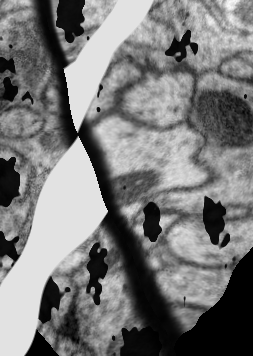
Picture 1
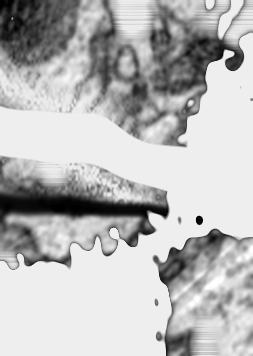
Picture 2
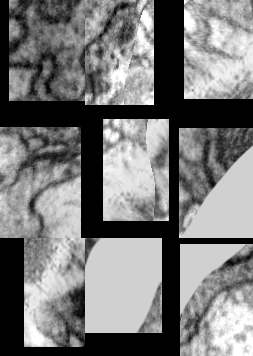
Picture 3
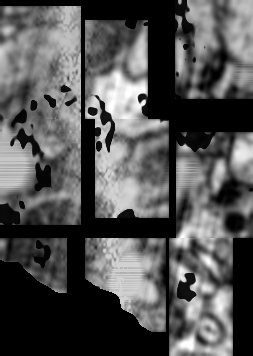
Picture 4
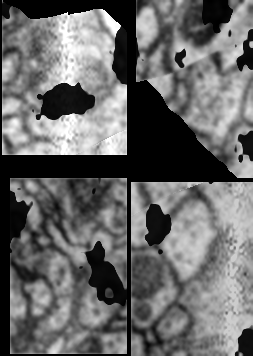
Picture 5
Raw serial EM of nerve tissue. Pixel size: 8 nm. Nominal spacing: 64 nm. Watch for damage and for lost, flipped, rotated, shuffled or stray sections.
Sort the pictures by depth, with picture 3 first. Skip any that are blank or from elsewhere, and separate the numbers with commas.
3, 4, 1, 5, 2

